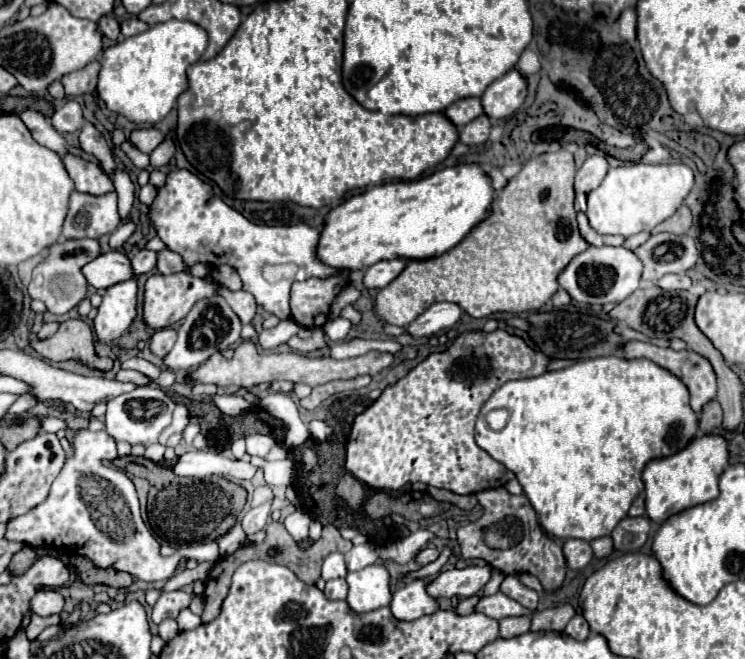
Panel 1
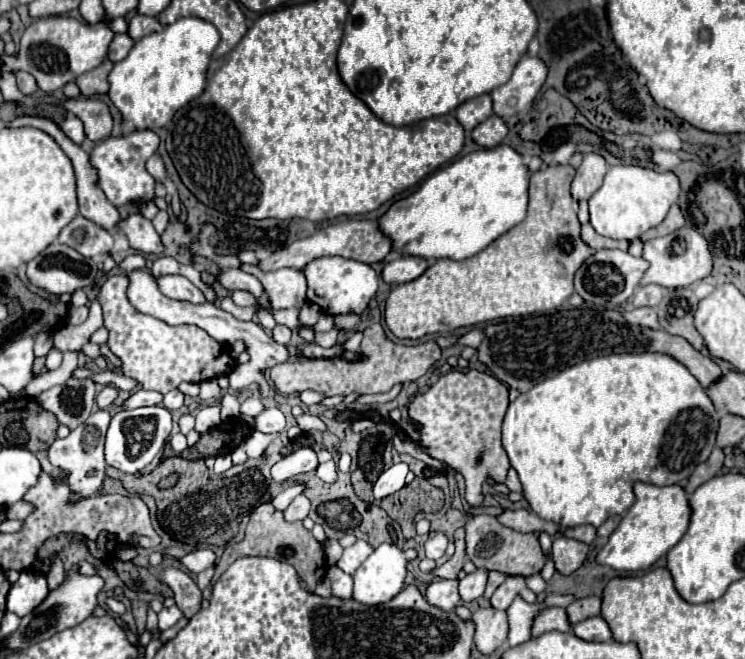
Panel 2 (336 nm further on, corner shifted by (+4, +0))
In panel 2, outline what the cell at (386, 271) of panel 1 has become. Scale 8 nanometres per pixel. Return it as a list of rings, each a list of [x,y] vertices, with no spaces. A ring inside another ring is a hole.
[[[402,255],[396,257],[394,261],[388,261],[382,269],[382,279],[390,285],[400,285],[400,283],[408,283],[416,277],[420,277],[428,267],[428,261],[422,257],[410,257],[410,255]]]

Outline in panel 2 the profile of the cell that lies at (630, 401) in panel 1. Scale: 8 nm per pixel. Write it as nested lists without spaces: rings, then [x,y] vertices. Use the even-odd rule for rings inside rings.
[[[624,353],[624,355],[606,355],[590,359],[590,361],[582,361],[574,367],[568,367],[564,371],[560,371],[556,377],[550,377],[538,385],[534,385],[530,391],[520,393],[516,401],[510,403],[506,415],[504,415],[504,423],[502,423],[502,445],[508,453],[510,465],[518,471],[522,487],[524,487],[524,497],[530,503],[532,511],[550,523],[556,523],[562,529],[568,527],[578,527],[584,523],[590,523],[594,527],[600,527],[608,517],[612,515],[622,515],[624,511],[630,509],[630,505],[634,503],[634,493],[632,487],[636,481],[644,481],[644,483],[652,483],[652,485],[672,485],[672,483],[684,483],[692,469],[706,461],[714,441],[716,441],[716,429],[718,429],[718,421],[720,421],[720,413],[714,409],[712,401],[708,399],[704,387],[696,381],[696,377],[692,377],[692,373],[678,363],[676,359],[662,355],[662,353]]]

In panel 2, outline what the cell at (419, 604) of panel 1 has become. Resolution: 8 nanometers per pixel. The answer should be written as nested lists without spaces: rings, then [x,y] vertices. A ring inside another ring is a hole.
[[[436,579],[426,589],[426,601],[444,611],[452,611],[460,603],[456,579]]]

